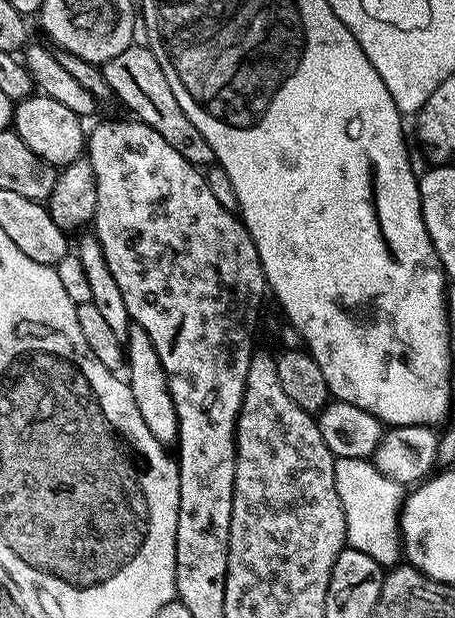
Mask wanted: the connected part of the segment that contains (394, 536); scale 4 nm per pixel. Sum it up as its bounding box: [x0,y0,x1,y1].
[334,459,404,569]

